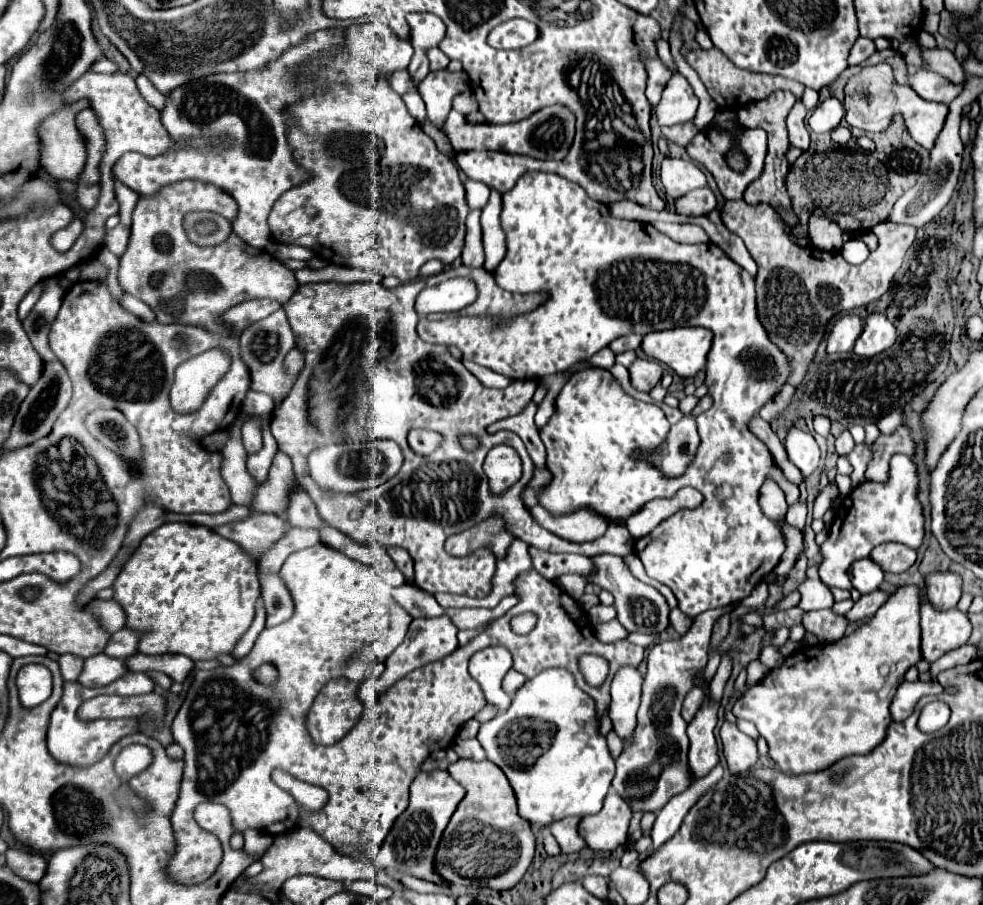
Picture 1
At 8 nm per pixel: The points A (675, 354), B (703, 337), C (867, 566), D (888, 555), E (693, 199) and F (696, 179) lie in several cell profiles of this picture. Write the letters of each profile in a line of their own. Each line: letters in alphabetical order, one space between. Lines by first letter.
A B
C
D
E
F

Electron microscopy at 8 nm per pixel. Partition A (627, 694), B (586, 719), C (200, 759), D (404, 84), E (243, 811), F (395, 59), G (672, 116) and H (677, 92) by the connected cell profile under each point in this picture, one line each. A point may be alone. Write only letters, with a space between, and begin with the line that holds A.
A
B
C E
D
F
G H

